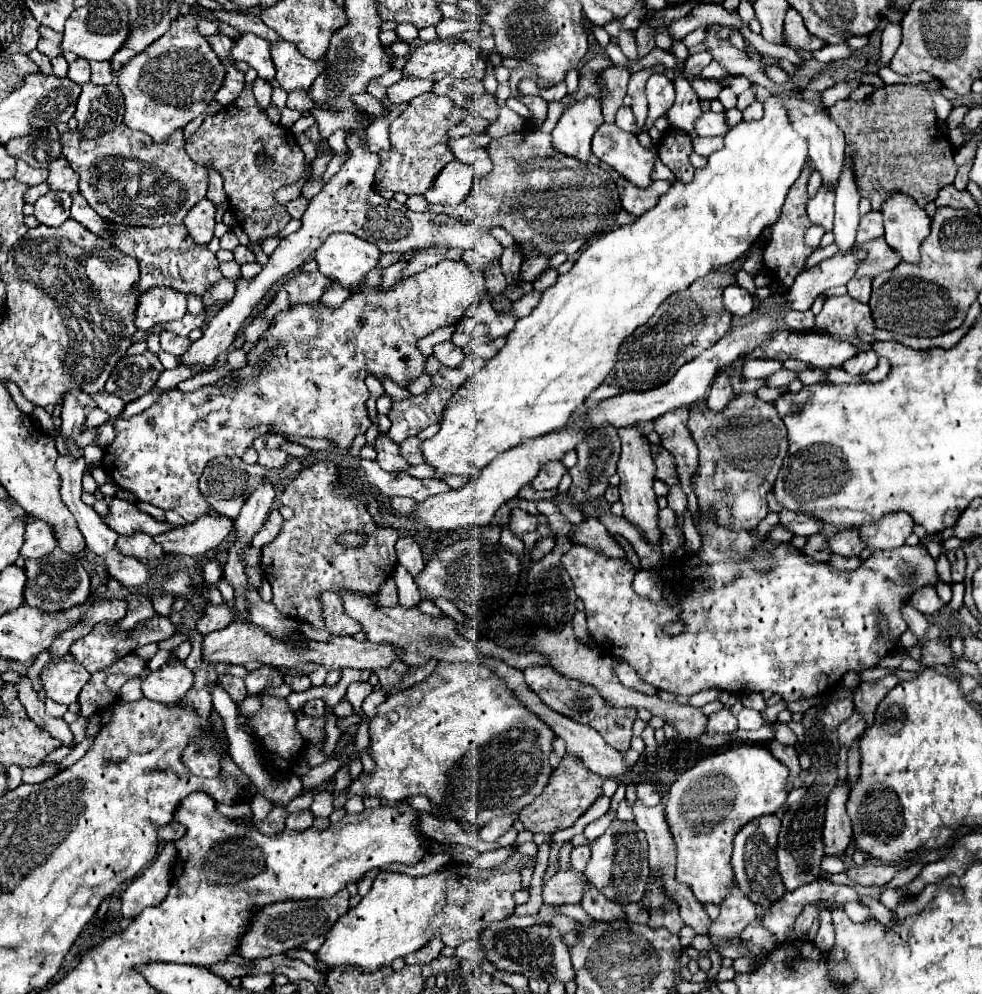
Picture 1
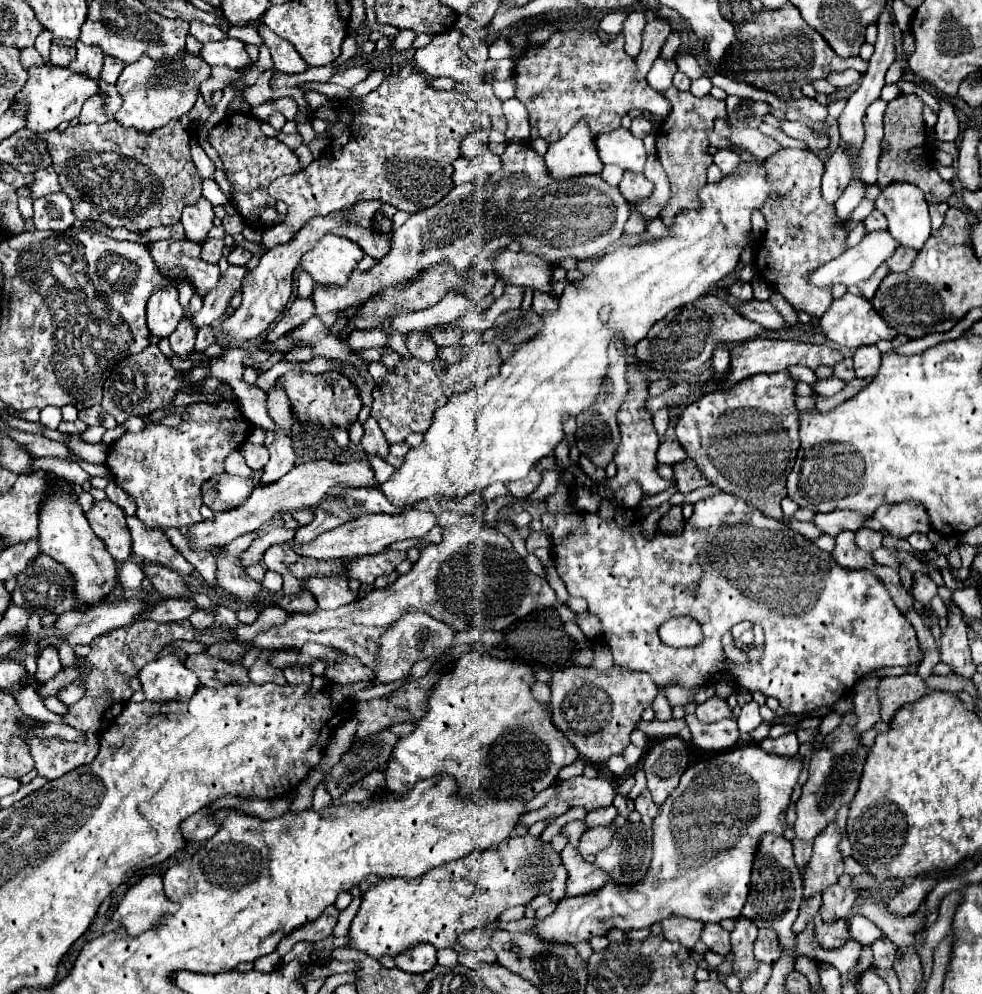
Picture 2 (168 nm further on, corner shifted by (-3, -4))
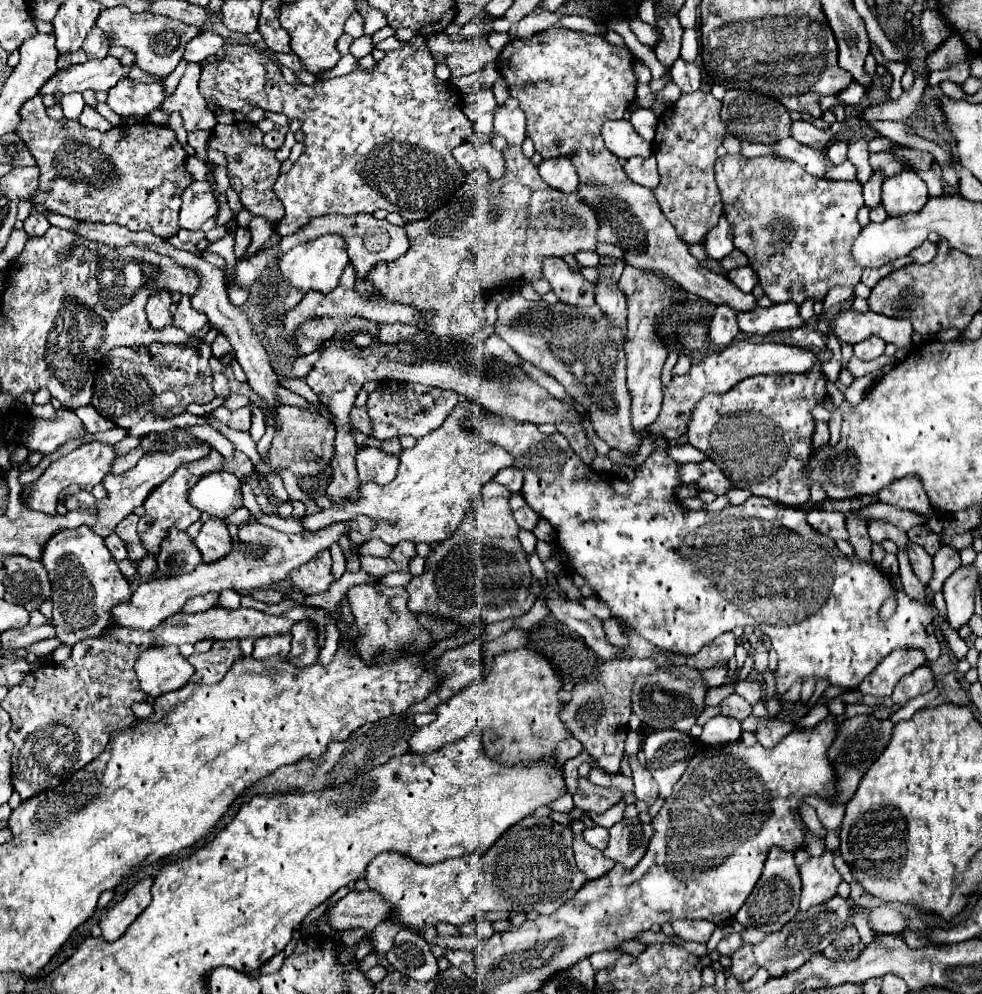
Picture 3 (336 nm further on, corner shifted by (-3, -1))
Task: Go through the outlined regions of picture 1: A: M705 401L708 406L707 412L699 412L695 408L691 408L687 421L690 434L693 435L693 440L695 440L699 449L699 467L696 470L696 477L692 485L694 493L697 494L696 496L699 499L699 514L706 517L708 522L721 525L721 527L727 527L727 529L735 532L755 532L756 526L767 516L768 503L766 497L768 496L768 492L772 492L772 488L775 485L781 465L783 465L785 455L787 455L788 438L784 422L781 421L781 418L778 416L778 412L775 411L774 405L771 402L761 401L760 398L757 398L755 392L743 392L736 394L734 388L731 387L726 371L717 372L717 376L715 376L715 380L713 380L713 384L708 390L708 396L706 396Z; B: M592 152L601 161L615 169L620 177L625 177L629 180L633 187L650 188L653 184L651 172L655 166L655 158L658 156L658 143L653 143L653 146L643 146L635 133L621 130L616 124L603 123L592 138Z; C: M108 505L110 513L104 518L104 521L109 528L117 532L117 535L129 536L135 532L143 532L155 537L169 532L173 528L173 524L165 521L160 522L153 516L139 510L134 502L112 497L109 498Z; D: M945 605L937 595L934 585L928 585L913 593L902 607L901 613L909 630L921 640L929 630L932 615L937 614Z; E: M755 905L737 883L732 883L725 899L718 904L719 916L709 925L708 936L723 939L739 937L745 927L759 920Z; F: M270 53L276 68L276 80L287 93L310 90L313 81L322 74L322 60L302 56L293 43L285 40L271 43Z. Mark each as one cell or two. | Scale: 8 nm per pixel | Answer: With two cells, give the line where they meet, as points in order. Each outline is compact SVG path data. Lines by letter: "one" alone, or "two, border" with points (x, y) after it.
A: two, border (736, 394), (720, 411), (716, 412), (708, 409)
B: one
C: one
D: two, border (907, 602), (918, 610), (929, 618)
E: one
F: one

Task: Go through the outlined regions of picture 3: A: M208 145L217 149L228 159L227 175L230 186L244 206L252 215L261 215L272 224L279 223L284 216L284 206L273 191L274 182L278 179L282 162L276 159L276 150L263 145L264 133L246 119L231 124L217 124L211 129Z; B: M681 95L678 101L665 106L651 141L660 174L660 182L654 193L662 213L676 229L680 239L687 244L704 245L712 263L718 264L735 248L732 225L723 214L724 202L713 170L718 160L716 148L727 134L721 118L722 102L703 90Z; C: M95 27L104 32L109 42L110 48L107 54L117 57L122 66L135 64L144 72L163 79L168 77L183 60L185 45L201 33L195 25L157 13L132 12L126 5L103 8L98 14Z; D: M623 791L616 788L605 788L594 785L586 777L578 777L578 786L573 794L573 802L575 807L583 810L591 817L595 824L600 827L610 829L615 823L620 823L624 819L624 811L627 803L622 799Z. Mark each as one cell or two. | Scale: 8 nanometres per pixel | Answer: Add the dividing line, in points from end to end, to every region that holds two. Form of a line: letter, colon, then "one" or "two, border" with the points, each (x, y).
A: one
B: two, border (723, 214), (705, 234), (701, 243)
C: two, border (110, 46), (120, 45), (127, 48), (135, 56), (135, 63)
D: two, border (621, 799), (603, 812), (598, 814), (590, 812), (588, 814)

